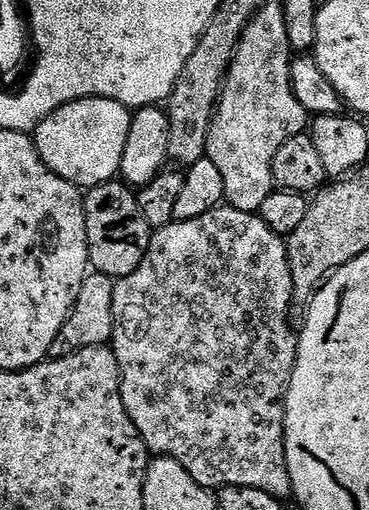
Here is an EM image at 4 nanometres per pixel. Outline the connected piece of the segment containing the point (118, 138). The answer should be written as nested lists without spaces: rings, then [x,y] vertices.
[[[94,96],[74,100],[49,114],[35,128],[33,139],[45,166],[81,190],[90,190],[119,176],[125,138],[129,138],[132,109],[121,102]]]

